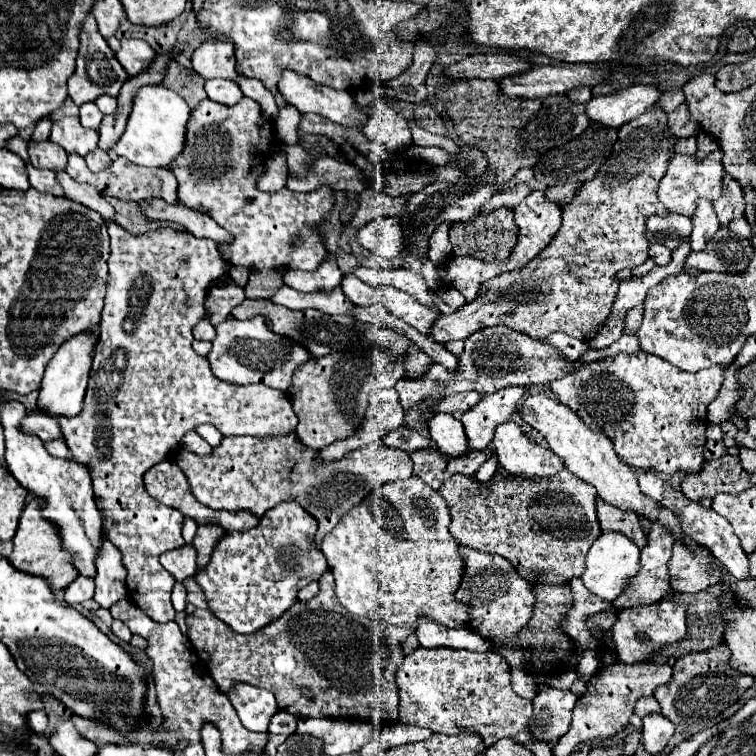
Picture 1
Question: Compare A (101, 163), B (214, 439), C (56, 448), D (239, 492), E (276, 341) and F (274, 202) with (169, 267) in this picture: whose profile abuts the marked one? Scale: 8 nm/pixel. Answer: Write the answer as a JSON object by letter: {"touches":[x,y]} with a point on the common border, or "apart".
{"A":"apart","B":{"touches":[210,424]},"C":{"touches":[68,448]},"D":{"touches":[259,435]},"E":{"touches":[240,384]},"F":{"touches":[221,256]}}

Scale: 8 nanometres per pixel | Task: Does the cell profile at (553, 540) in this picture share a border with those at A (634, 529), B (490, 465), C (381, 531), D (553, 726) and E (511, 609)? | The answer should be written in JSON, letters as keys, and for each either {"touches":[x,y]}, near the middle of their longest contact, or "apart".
{"A":{"touches":[596,515]},"B":{"touches":[483,481]},"C":{"touches":[449,515]},"D":"apart","E":{"touches":[500,556]}}

